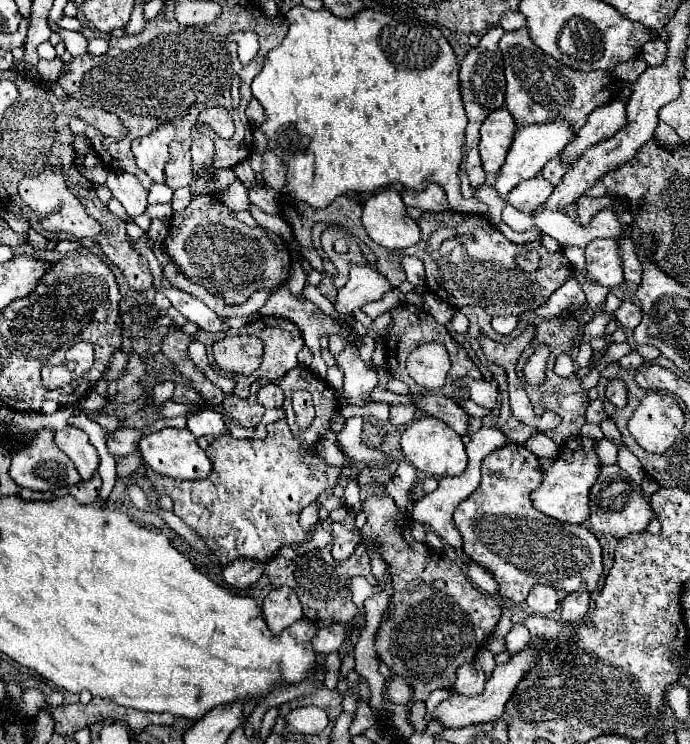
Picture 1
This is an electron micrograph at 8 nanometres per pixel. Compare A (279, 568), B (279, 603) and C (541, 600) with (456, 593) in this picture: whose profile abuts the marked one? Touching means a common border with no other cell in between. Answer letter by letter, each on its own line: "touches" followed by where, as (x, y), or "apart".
A: touches (352, 554)
B: apart
C: apart

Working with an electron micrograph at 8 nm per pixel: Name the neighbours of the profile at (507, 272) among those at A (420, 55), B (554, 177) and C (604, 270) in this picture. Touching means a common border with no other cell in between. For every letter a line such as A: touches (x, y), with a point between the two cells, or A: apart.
A: touches (468, 213)
B: apart
C: apart

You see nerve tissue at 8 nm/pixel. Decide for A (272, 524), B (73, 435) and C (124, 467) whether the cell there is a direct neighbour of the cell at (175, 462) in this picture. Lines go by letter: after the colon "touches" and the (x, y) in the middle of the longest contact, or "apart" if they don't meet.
A: touches (195, 479)
B: apart
C: touches (141, 456)

